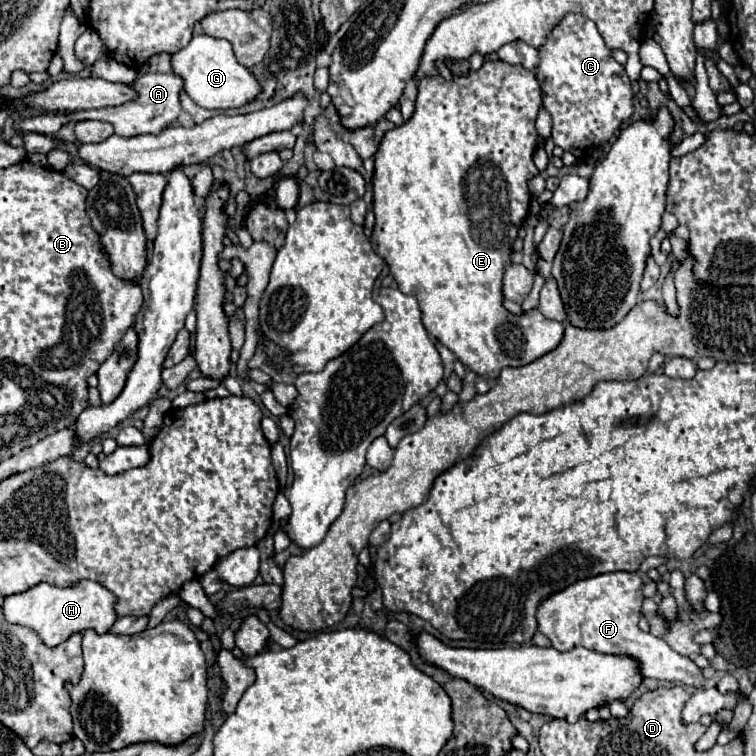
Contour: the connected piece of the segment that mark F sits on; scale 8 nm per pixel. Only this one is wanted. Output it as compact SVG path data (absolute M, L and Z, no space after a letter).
M609 572L573 582L571 586L553 592L537 606L537 630L551 640L551 646L559 652L573 650L577 646L629 656L639 662L641 676L683 682L685 686L701 686L703 674L691 658L685 658L669 648L669 644L649 632L639 630L639 612L643 604L643 582L637 572Z

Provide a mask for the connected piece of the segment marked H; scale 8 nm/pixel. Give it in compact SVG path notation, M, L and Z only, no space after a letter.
M79 580L77 584L67 586L67 588L59 588L51 584L37 584L29 588L27 592L7 596L1 608L7 622L29 626L35 632L39 632L39 636L43 638L47 646L55 646L67 640L71 632L83 632L87 628L95 628L95 632L99 634L109 632L111 626L119 620L115 612L115 602L117 602L115 594L109 592L105 586L101 586L99 582Z

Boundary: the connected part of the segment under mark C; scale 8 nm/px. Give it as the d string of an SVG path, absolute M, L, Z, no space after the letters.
M565 16L539 50L539 58L537 80L543 106L553 118L551 138L563 150L583 158L607 144L613 132L633 116L633 92L625 68L615 62L595 24L585 16Z

